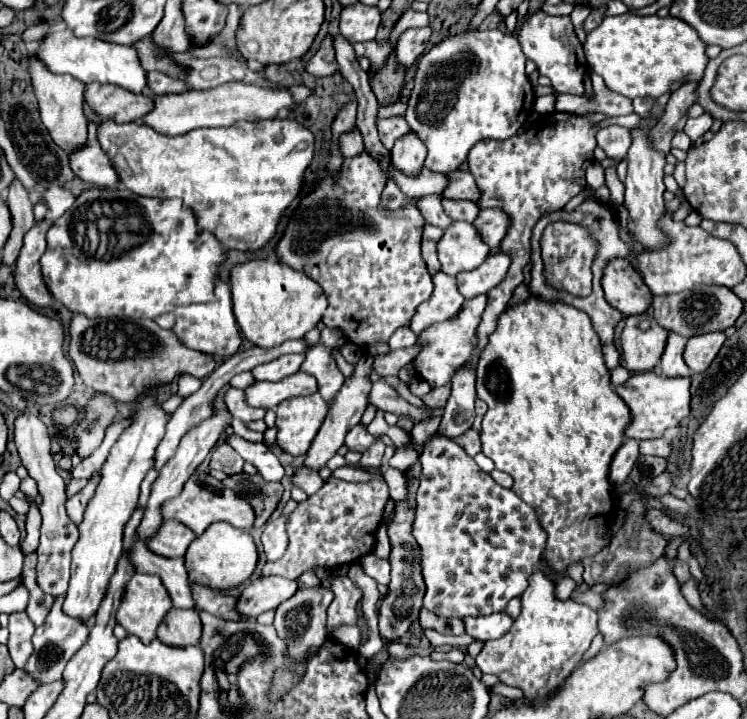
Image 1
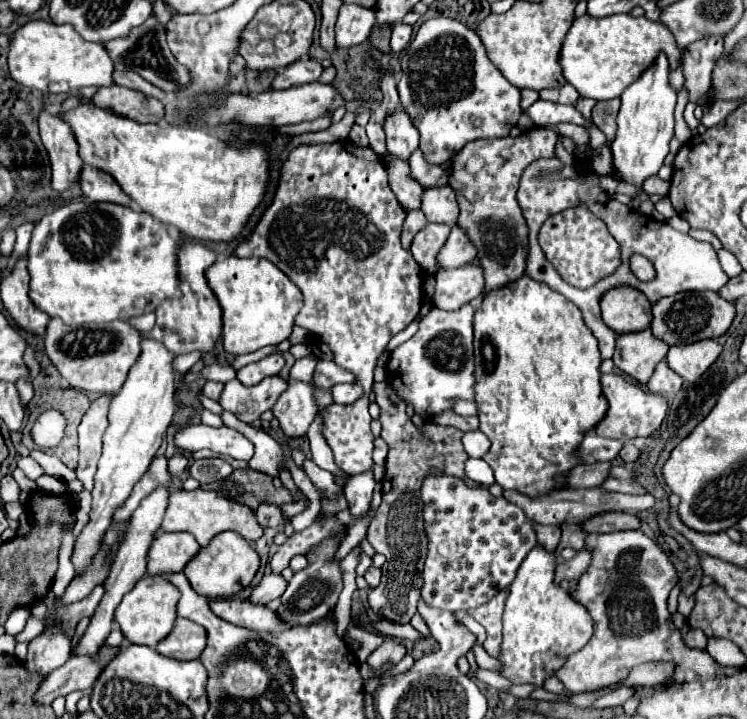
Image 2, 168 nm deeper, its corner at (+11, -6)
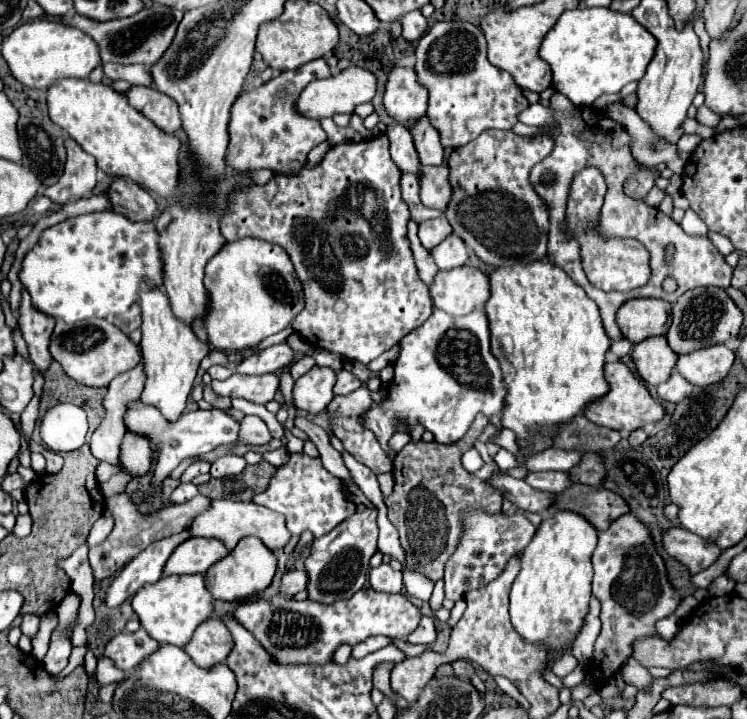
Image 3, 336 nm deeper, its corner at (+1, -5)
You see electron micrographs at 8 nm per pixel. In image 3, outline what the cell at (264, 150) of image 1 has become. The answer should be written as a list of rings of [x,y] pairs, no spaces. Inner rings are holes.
[[[65,78],[47,88],[47,108],[51,120],[61,126],[87,154],[95,156],[97,166],[119,178],[131,178],[145,190],[167,196],[177,188],[177,152],[179,140],[165,134],[139,110],[129,106],[125,92],[113,90],[109,84]]]

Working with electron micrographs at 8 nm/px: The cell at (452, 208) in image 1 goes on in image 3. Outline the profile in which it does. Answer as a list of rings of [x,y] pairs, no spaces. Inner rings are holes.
[[[425,166],[423,178],[419,178],[419,196],[427,208],[437,208],[445,212],[451,200],[451,184],[447,180],[447,166]]]

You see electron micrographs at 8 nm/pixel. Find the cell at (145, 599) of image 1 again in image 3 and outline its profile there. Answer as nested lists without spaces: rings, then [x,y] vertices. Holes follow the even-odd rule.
[[[193,574],[193,576],[167,576],[155,584],[143,586],[133,596],[133,610],[137,612],[141,626],[149,632],[151,638],[155,638],[161,644],[173,644],[183,648],[191,640],[197,626],[215,612],[215,604],[213,596],[209,594],[203,582],[203,576]]]

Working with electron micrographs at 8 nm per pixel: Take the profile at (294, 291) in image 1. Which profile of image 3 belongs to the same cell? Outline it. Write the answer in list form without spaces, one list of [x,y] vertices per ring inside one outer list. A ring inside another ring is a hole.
[[[259,238],[225,242],[223,250],[207,262],[203,282],[209,298],[209,312],[203,316],[203,328],[209,344],[217,350],[229,348],[237,352],[245,346],[255,346],[263,338],[287,328],[303,308],[301,282],[295,278],[287,252]]]

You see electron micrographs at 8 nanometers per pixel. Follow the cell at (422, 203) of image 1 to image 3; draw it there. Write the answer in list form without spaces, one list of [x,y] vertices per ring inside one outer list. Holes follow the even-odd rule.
[[[391,122],[387,126],[387,138],[391,142],[391,158],[393,162],[399,166],[399,170],[403,172],[415,172],[417,176],[421,176],[419,172],[419,156],[415,152],[413,146],[413,138],[411,132],[405,126],[399,126],[399,122]]]

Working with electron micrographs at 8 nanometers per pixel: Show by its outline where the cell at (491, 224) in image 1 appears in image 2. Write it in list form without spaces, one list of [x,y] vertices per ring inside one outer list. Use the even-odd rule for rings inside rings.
[[[453,227],[451,235],[445,243],[445,247],[439,251],[437,261],[441,267],[451,269],[451,267],[461,267],[467,265],[471,261],[475,261],[477,257],[477,247],[473,247],[473,241],[469,239],[469,235],[465,235],[463,227]]]

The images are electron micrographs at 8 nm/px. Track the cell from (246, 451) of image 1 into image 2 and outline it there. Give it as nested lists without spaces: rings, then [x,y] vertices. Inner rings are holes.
[[[185,425],[175,433],[175,445],[181,451],[211,449],[221,457],[233,457],[249,461],[253,457],[253,445],[235,429],[229,427],[207,427],[207,425]]]

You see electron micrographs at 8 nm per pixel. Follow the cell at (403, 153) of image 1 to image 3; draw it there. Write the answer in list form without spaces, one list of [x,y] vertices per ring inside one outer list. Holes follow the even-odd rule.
[[[395,66],[389,72],[385,90],[387,114],[409,128],[419,116],[427,112],[427,88],[419,86],[413,66]]]

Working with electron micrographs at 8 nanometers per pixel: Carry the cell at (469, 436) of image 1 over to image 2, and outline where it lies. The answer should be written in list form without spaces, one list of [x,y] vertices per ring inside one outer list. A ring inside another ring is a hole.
[[[375,383],[375,395],[377,405],[381,407],[381,439],[389,445],[389,455],[385,463],[385,477],[381,481],[383,485],[383,501],[371,519],[371,525],[367,529],[367,539],[373,545],[375,551],[383,553],[387,557],[385,565],[381,567],[383,577],[379,587],[371,589],[367,603],[373,613],[381,615],[383,619],[391,623],[409,623],[409,619],[417,613],[417,601],[423,585],[423,563],[425,563],[425,531],[423,531],[423,517],[421,517],[421,499],[419,499],[419,487],[423,477],[429,471],[441,469],[449,475],[457,475],[465,479],[467,485],[477,487],[479,483],[471,481],[463,473],[465,459],[469,455],[463,449],[461,437],[463,431],[455,427],[443,427],[435,423],[423,423],[423,427],[415,427],[405,411],[405,401],[393,393],[393,387],[389,383]]]

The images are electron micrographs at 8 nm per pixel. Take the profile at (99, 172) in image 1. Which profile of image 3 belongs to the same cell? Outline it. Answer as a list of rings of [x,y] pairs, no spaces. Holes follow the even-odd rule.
[[[119,178],[109,186],[109,198],[115,212],[121,212],[131,222],[147,222],[153,220],[157,212],[157,202],[153,196],[143,190],[139,184]]]

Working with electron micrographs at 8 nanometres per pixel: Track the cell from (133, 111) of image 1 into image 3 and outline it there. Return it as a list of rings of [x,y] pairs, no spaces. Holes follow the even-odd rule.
[[[133,86],[127,92],[129,104],[145,114],[151,122],[155,122],[167,134],[173,134],[181,128],[181,118],[177,112],[177,102],[167,94],[151,88],[151,86]]]

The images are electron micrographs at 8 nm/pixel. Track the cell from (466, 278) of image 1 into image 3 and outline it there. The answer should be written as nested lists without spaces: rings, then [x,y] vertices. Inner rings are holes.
[[[471,266],[439,270],[429,292],[435,308],[451,316],[465,316],[489,300],[489,280],[487,274]]]

